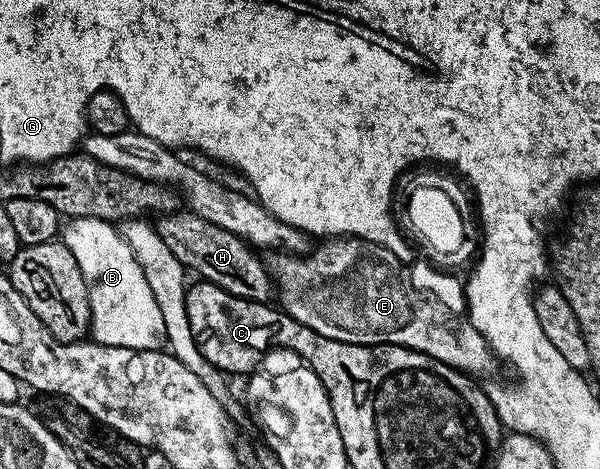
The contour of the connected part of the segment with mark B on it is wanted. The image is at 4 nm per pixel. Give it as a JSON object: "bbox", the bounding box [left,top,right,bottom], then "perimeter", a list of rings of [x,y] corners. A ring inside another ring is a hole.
{"bbox":[62,217,166,349],"perimeter":[[[74,217],[63,222],[62,240],[74,255],[74,259],[78,259],[82,279],[88,288],[92,320],[91,340],[97,345],[160,349],[166,342],[166,323],[162,323],[162,310],[154,299],[154,291],[150,291],[150,283],[146,283],[146,275],[142,275],[142,267],[138,267],[138,259],[134,259],[130,247],[124,241],[121,230],[113,222],[103,221],[97,217]]]}

